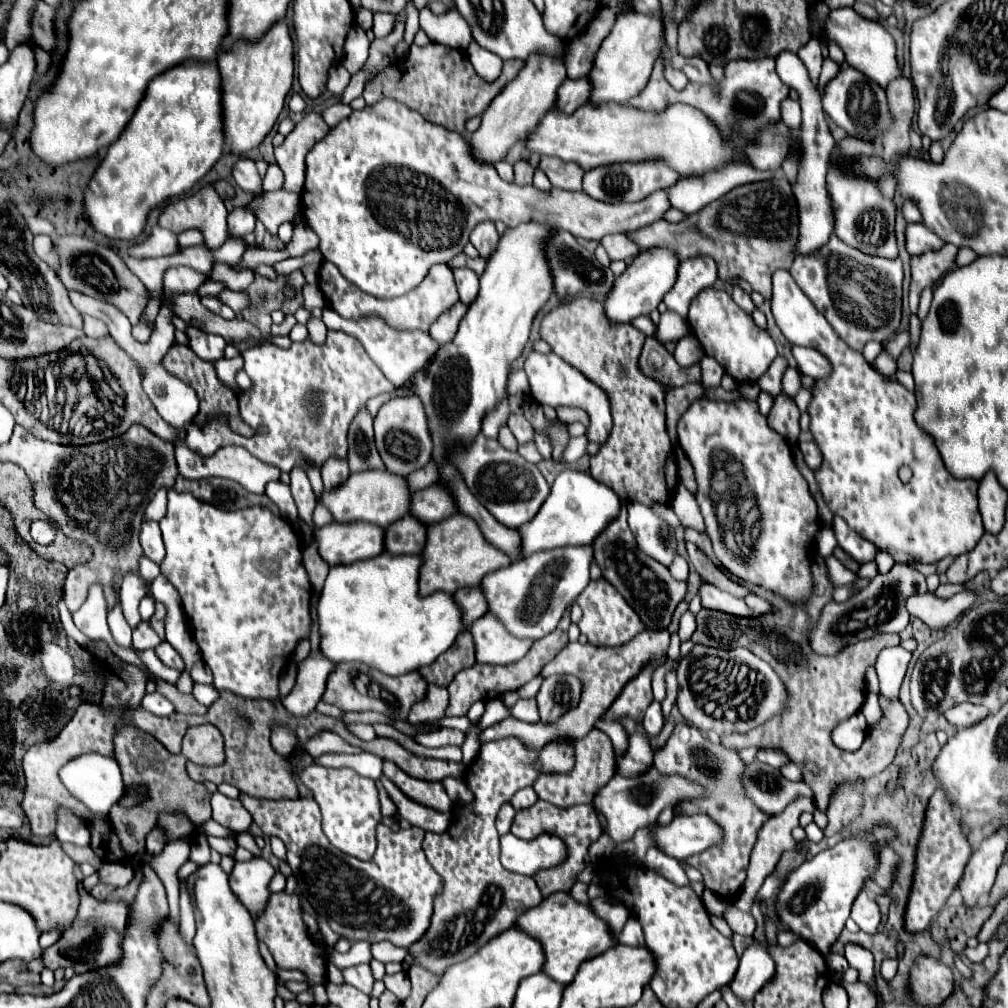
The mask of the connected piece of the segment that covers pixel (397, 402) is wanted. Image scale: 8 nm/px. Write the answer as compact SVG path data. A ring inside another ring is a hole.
M391 398L389 402L385 402L379 408L379 412L373 420L373 426L375 426L377 450L389 472L407 476L409 472L423 468L433 458L433 440L429 434L429 426L427 426L427 418L425 418L421 400Z

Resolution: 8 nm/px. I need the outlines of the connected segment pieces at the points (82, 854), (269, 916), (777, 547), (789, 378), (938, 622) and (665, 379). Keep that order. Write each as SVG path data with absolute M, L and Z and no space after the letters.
M61 842L61 848L63 848L65 854L69 854L71 860L75 860L77 864L81 864L81 862L91 862L95 868L101 866L101 860L93 854L93 850L91 850L89 846L87 846L87 848L77 848L77 846L73 846L73 844L63 844L63 842Z
M283 890L273 894L269 898L269 904L261 912L259 920L255 920L255 928L257 928L257 938L267 944L277 968L301 970L307 978L305 980L307 986L327 984L327 952L325 946L317 944L317 940L313 940L313 936L307 932L307 926L303 924L303 906L297 892L287 894Z
M709 398L695 400L689 406L677 424L677 434L681 448L695 468L699 484L697 502L719 562L741 580L773 590L791 602L807 600L811 592L809 550L819 532L819 518L815 500L809 494L805 478L795 468L783 436L777 436L777 432L767 426L767 418L757 412L753 400L727 404Z
M789 366L783 374L783 394L795 396L801 390L801 374L795 366Z
M927 592L927 594L909 596L909 600L905 602L905 608L907 608L909 616L923 620L933 630L939 630L939 628L947 628L965 610L969 610L977 598L979 598L979 594L959 592L949 600L941 600Z
M653 336L645 338L645 346L643 350L647 350L647 374L653 376L655 380L661 380L663 384L669 384L671 388L675 386L683 386L689 382L701 382L701 370L699 364L689 366L689 368L681 368L673 354L669 354L665 350L665 346L661 342L657 342Z

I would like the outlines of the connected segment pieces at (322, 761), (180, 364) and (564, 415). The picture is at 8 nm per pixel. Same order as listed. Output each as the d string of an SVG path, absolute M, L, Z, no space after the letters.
M363 752L363 754L323 754L323 756L315 758L315 764L333 766L333 768L347 766L347 768L353 768L355 772L359 772L361 776L379 780L383 760L379 756L369 754L369 752Z
M173 344L171 348L169 348L169 352L167 352L167 356L163 358L163 364L165 364L165 368L171 372L171 374L175 374L179 380L185 380L185 382L189 382L189 386L193 386L193 390L197 392L197 396L199 396L199 402L201 402L201 408L199 408L199 414L193 418L193 420L203 420L205 422L205 418L209 416L215 416L215 414L227 414L229 416L229 426L231 426L231 430L233 432L237 432L237 434L241 434L241 436L249 436L249 426L239 418L239 410L237 410L237 396L235 396L235 392L229 388L229 386L225 386L219 378L217 378L217 372L215 372L215 366L213 366L213 362L207 362L207 360L201 360L199 356L195 356L193 352L191 352L191 348L189 346L177 346L177 344Z
M558 407L556 408L557 416L562 421L580 421L586 427L589 424L587 413L579 408L573 407Z

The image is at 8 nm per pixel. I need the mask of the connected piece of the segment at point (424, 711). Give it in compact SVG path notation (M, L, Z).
M427 684L425 700L413 704L407 720L413 724L413 722L425 722L425 720L443 718L447 704L449 704L447 688L441 688L437 684Z

